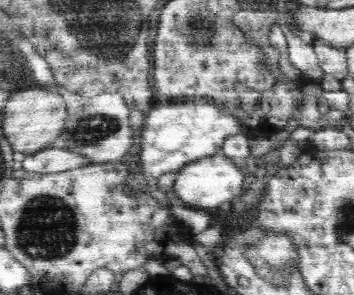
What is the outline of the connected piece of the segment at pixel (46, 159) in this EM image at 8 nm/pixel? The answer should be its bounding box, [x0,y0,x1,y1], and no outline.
[22,147,89,173]

